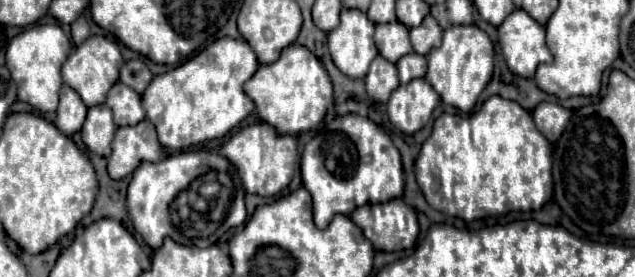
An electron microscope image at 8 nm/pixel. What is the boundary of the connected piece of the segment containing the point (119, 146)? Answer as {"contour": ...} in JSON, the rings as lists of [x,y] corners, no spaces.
{"contour":[[[141,121],[133,127],[119,127],[113,139],[113,153],[107,163],[109,177],[119,181],[133,173],[141,161],[159,161],[163,153],[161,143],[151,121]]]}

